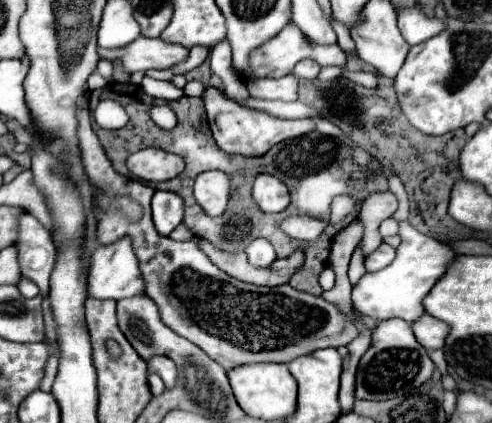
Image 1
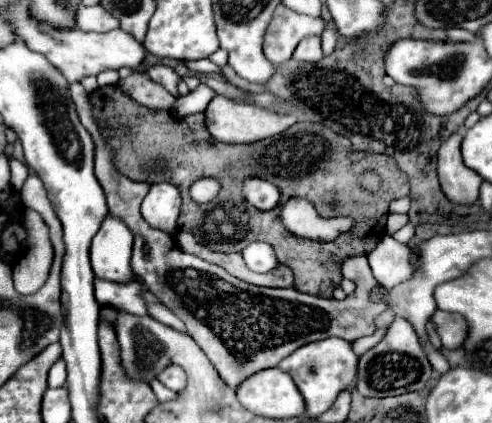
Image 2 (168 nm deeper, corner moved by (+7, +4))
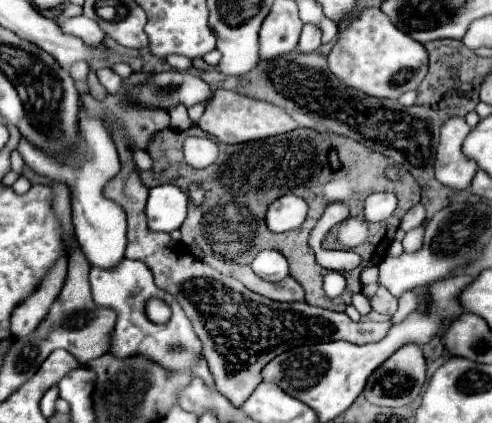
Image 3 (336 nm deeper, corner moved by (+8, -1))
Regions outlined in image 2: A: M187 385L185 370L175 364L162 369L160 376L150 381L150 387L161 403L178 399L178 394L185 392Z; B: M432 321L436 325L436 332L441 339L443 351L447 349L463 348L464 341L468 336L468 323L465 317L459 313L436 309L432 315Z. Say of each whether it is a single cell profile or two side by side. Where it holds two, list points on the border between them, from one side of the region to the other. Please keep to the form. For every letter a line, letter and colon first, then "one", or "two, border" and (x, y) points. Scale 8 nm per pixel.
A: two, border (155, 379), (166, 386), (177, 394)
B: one

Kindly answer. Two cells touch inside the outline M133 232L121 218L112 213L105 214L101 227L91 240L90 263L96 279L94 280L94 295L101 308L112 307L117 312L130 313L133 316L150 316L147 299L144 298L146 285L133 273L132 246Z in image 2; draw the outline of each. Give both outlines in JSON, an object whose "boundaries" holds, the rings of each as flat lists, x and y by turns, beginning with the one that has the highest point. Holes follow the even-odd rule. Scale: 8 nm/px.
{"boundaries":[[[105,214,91,240,90,263,96,278,115,283,136,280,132,270,133,232,121,218]],[[138,278,134,281,115,283,104,279,94,280,94,295,101,308,112,307,117,312,133,316,150,316,147,299,144,298,146,285]]]}

